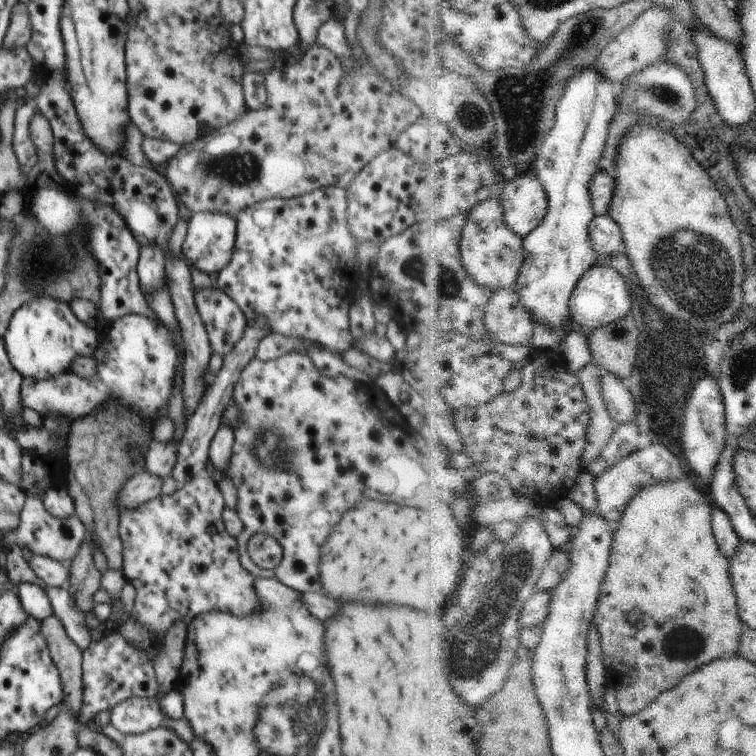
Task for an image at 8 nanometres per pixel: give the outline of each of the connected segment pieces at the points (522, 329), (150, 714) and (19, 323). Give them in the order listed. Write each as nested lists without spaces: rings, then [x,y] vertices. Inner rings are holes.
[[[516,286],[500,289],[490,299],[485,316],[490,341],[507,345],[532,345],[537,324]]]
[[[130,697],[110,709],[110,724],[123,734],[164,727],[164,715],[156,698]]]
[[[40,297],[16,310],[3,341],[12,366],[23,378],[34,381],[48,380],[68,372],[76,356],[92,356],[98,346],[96,330],[78,320],[68,303],[52,297]]]

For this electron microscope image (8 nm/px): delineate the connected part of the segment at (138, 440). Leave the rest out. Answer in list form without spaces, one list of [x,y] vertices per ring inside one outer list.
[[[110,400],[106,408],[100,408],[90,416],[74,420],[68,440],[70,440],[67,448],[70,480],[67,491],[73,498],[75,514],[86,528],[86,534],[78,554],[69,563],[67,587],[75,606],[86,616],[88,612],[93,611],[96,605],[94,595],[101,588],[102,573],[95,567],[94,549],[98,548],[106,556],[110,569],[123,566],[117,499],[133,474],[144,470],[145,456],[149,444],[154,440],[153,427],[146,428],[146,424],[138,420],[136,412],[130,412],[130,408],[118,408],[118,404]]]

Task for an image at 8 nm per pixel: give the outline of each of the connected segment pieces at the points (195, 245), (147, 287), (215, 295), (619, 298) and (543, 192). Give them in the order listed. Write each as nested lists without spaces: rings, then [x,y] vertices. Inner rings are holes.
[[[194,213],[187,224],[187,235],[182,246],[184,256],[192,266],[206,274],[220,272],[230,261],[237,237],[237,220],[222,213]]]
[[[142,247],[137,264],[139,283],[145,295],[152,295],[164,286],[164,254],[158,248]]]
[[[195,288],[195,301],[198,312],[203,320],[209,336],[212,353],[221,354],[224,358],[242,338],[243,330],[247,327],[246,317],[242,309],[222,290],[204,290],[200,292]]]
[[[597,264],[578,284],[571,298],[571,307],[573,320],[592,332],[599,327],[624,320],[632,312],[632,298],[628,284],[618,270]]]
[[[518,175],[516,180],[503,185],[504,190],[500,196],[505,206],[507,223],[514,229],[514,232],[517,232],[526,240],[538,227],[542,226],[542,223],[545,222],[546,217],[549,215],[549,191],[538,176],[532,178],[532,176]]]

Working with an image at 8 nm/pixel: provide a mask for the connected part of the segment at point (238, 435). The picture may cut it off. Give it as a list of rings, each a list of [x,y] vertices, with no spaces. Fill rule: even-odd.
[[[301,352],[286,353],[276,360],[266,362],[254,358],[241,371],[232,398],[241,416],[239,424],[232,427],[235,440],[233,455],[230,468],[225,474],[234,481],[239,498],[236,512],[243,522],[242,534],[236,538],[239,559],[241,565],[253,574],[254,578],[278,579],[282,584],[300,593],[322,590],[318,578],[321,548],[332,533],[334,524],[342,518],[342,514],[358,506],[362,500],[378,498],[386,502],[404,504],[406,507],[428,509],[439,504],[450,505],[462,495],[470,496],[470,484],[473,483],[473,478],[459,465],[459,455],[445,448],[431,435],[424,437],[416,435],[407,420],[402,420],[403,416],[398,408],[380,392],[374,382],[363,383],[343,376],[333,379],[324,377],[319,373],[310,356]],[[273,432],[282,436],[286,446],[290,446],[290,450],[286,450],[284,470],[272,468],[274,461],[269,453],[278,446],[278,437]],[[264,434],[265,445],[260,441],[260,438],[264,438]],[[320,468],[330,468],[330,470],[326,470],[326,474],[316,474],[320,472]],[[257,532],[273,536],[283,548],[281,565],[274,570],[258,567],[248,555],[248,540]]]

